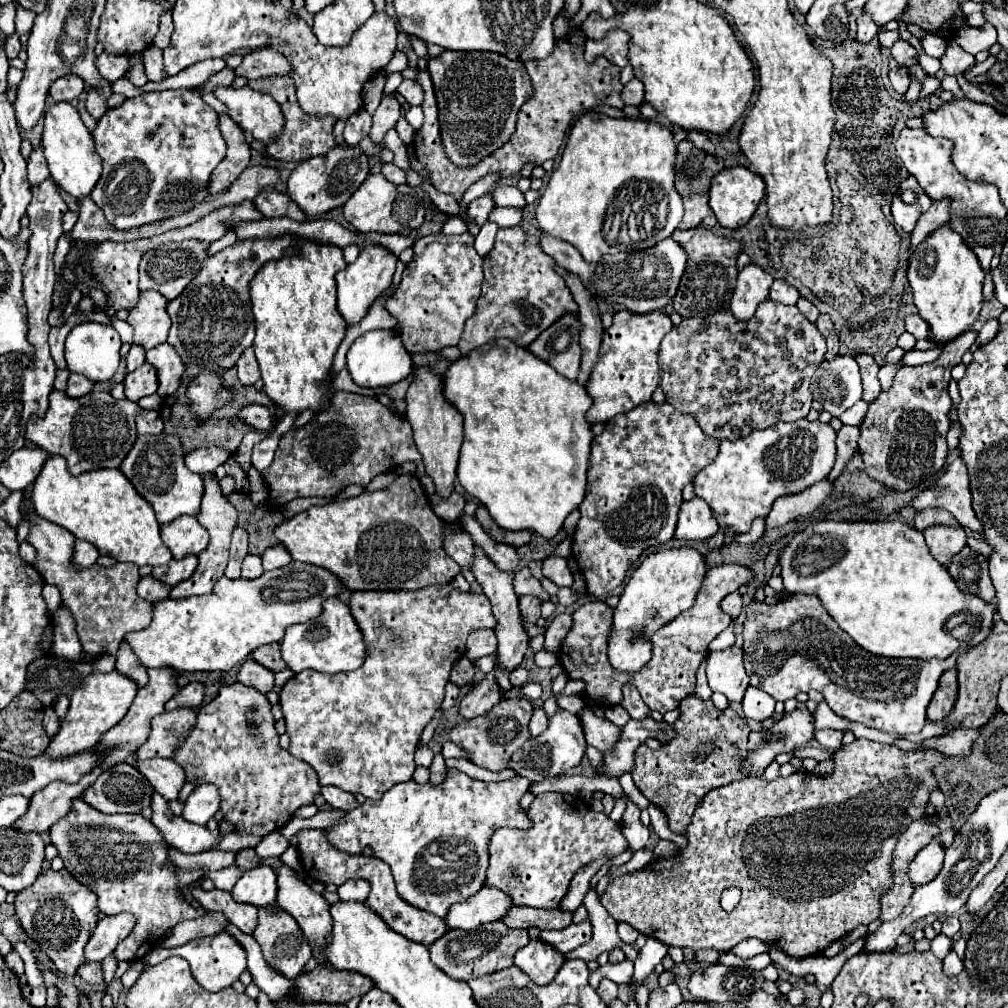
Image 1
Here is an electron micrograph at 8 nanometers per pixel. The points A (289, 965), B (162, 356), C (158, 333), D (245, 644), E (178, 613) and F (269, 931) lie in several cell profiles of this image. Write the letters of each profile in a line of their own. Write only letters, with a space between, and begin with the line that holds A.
A F
B
C
D E

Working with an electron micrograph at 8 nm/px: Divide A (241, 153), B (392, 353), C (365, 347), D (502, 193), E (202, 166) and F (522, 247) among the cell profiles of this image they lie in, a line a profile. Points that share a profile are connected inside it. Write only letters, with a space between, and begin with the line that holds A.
A
B C
D
E
F

